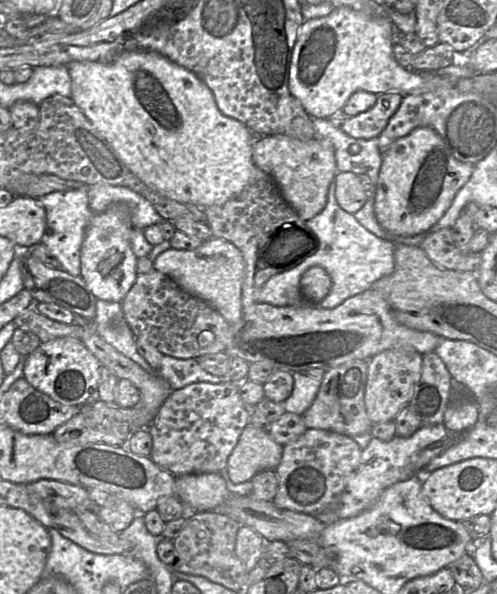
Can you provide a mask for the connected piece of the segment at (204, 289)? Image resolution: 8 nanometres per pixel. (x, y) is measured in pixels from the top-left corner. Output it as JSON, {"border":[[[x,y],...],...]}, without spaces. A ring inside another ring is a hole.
{"border":[[[211,237],[194,250],[170,248],[161,253],[153,264],[155,270],[170,277],[185,292],[213,307],[230,325],[241,321],[245,261],[241,251],[231,242]]]}

